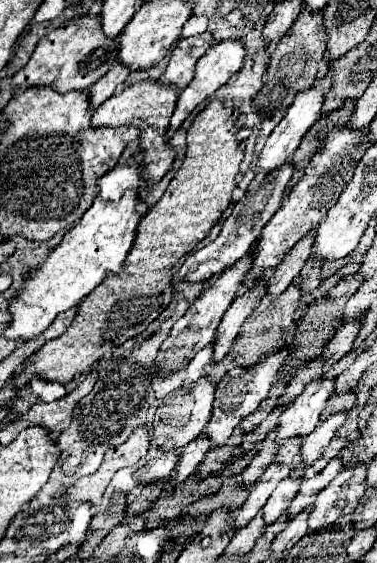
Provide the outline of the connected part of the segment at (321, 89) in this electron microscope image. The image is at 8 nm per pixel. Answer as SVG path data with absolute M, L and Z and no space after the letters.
M319 77L319 79L315 79L315 83L313 83L309 89L299 91L299 95L295 97L295 101L293 101L291 107L287 109L283 121L273 129L273 133L271 133L269 139L267 139L267 145L265 145L263 151L259 153L259 161L257 161L259 171L269 173L269 171L273 171L275 167L279 167L281 163L285 163L285 159L289 159L289 157L295 153L295 149L297 149L297 145L301 143L303 135L305 135L305 133L317 123L317 119L321 117L321 105L323 105L323 99L325 99L325 95L329 93L331 85L333 85L333 79L329 79L329 77Z

